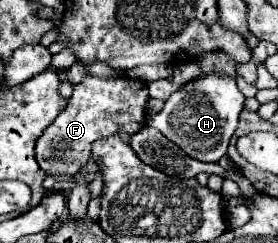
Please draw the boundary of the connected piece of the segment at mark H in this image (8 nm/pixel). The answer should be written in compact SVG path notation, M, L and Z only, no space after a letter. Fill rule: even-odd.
M211 73L175 91L165 101L163 109L147 119L147 125L159 129L169 141L173 141L189 157L205 163L217 163L227 153L227 145L237 129L237 121L243 105L245 105L245 97L237 89L235 79Z

